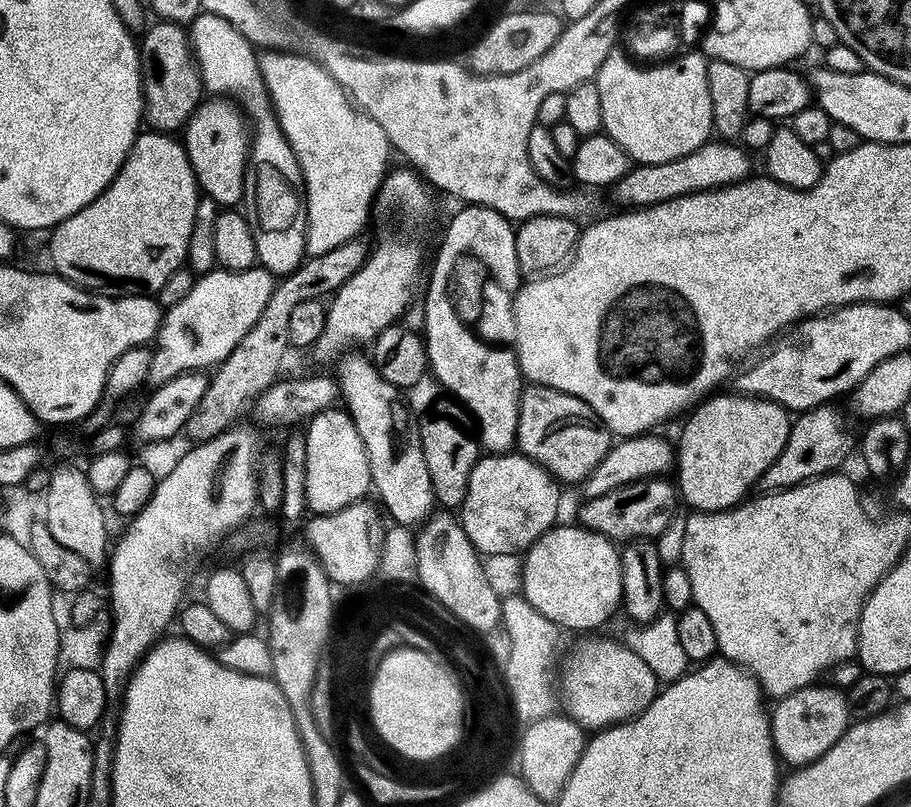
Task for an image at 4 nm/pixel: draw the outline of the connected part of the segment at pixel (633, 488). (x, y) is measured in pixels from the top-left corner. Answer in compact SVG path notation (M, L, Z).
M668 478L638 480L627 486L615 488L593 500L585 499L580 508L579 523L591 532L601 532L613 542L632 542L637 538L657 538L666 526L678 505L678 488Z

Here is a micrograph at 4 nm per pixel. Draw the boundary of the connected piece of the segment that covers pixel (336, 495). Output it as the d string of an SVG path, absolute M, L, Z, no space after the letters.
M333 406L324 412L312 417L306 424L306 470L305 470L305 498L307 507L313 513L323 514L337 512L339 508L345 508L348 504L355 504L367 492L370 492L372 479L368 469L368 459L362 438L358 438L358 430L354 422L348 416L347 411Z

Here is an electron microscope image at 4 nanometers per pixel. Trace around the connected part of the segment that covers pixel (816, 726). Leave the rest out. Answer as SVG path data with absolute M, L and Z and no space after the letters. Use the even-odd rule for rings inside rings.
M824 682L809 684L807 688L799 688L794 694L779 697L775 701L776 709L770 712L772 722L772 745L776 747L776 755L788 766L813 764L822 754L829 752L842 738L842 734L850 723L848 697L836 688L827 688Z

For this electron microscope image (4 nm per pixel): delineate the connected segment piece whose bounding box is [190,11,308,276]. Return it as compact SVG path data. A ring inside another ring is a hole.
M205 11L192 21L190 39L192 55L196 57L205 89L217 97L231 98L250 121L250 163L246 169L244 200L256 211L249 211L247 217L255 234L257 261L261 267L270 269L273 275L288 275L306 254L308 217L304 176L300 173L300 163L294 150L280 129L272 99L265 93L257 49L247 38L238 35L226 18Z

